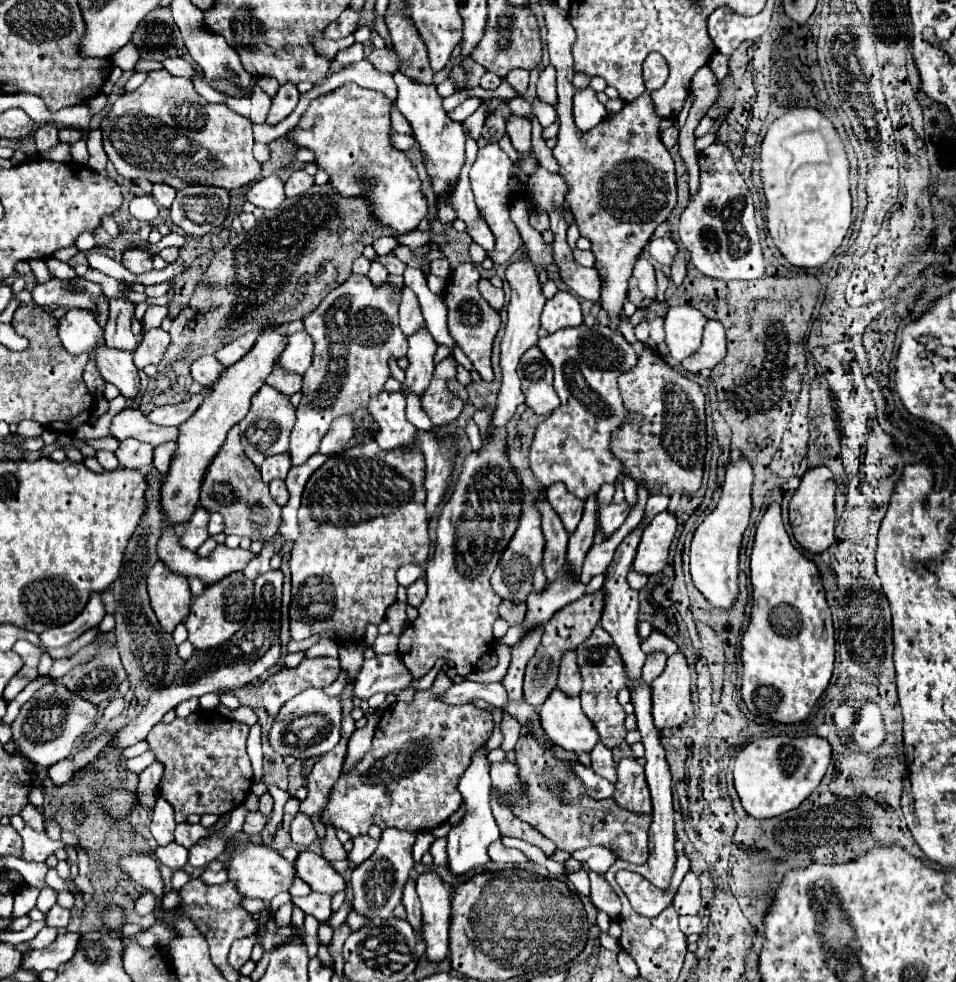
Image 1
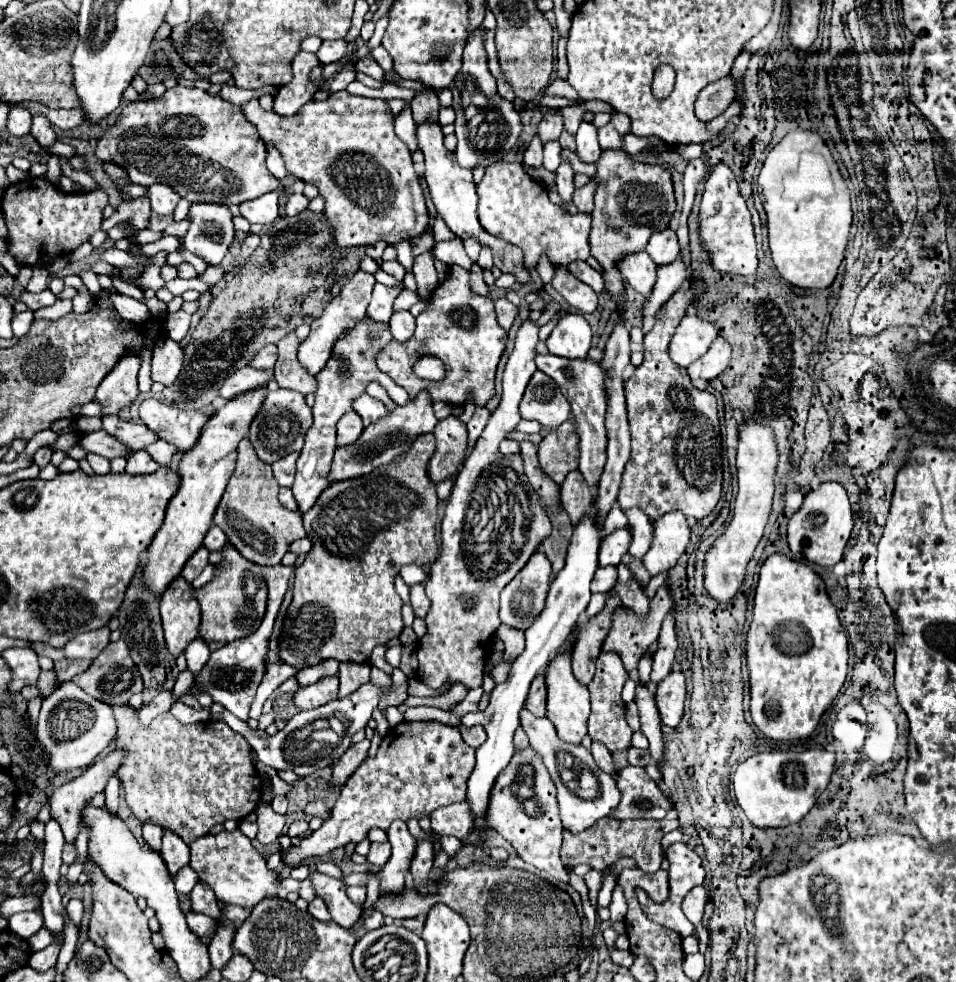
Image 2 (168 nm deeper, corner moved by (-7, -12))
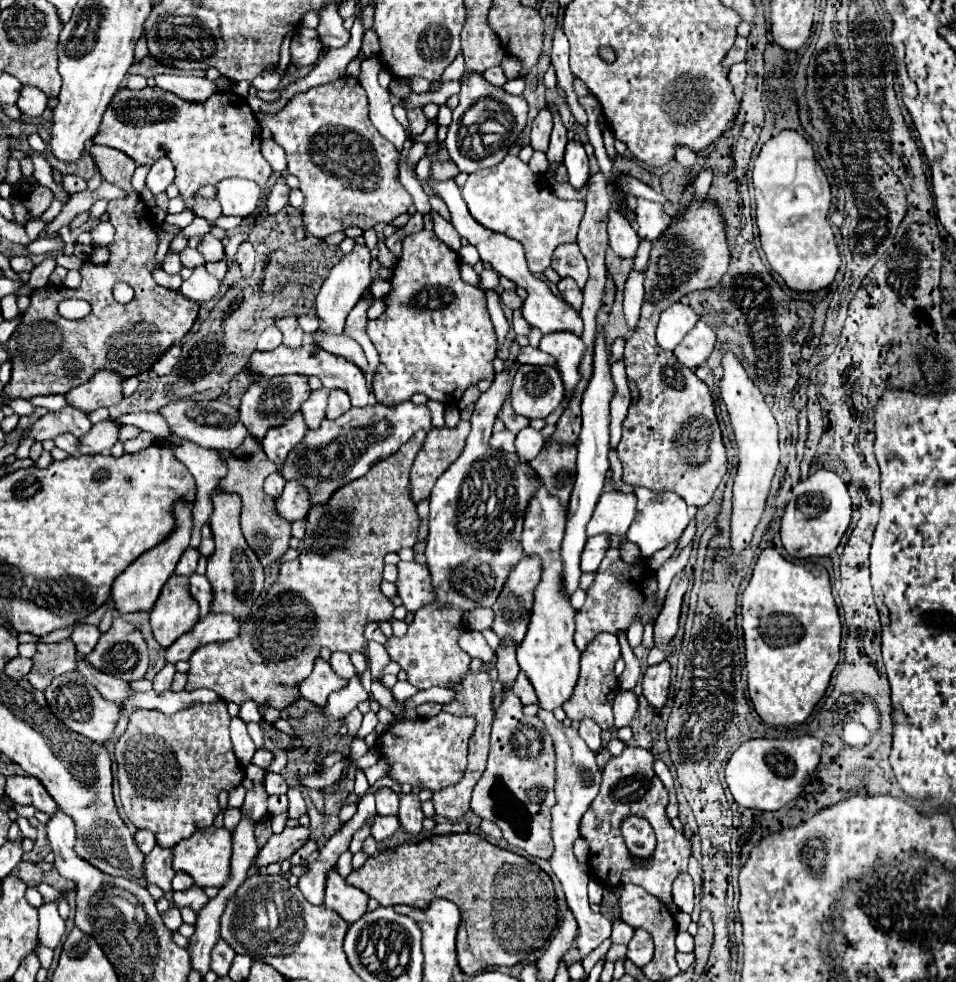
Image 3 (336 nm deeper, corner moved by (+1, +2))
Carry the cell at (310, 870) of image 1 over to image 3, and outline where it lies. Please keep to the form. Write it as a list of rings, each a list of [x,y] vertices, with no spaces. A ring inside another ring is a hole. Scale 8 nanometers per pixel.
[[[330,870],[326,876],[326,898],[324,906],[336,910],[348,924],[356,922],[366,912],[368,896],[350,886],[336,870]]]

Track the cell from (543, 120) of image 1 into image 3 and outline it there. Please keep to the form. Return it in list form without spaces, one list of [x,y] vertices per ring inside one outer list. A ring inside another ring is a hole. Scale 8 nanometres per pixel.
[[[534,152],[532,160],[530,160],[530,168],[536,170],[536,174],[544,174],[548,170],[548,160],[544,152]]]

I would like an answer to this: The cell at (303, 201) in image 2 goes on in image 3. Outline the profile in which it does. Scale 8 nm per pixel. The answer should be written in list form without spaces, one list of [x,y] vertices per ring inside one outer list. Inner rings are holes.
[[[280,178],[276,182],[276,186],[272,188],[272,192],[268,194],[268,200],[266,200],[266,208],[270,214],[276,214],[278,210],[282,210],[286,204],[288,204],[288,196],[290,196],[290,188],[286,186],[286,180]]]

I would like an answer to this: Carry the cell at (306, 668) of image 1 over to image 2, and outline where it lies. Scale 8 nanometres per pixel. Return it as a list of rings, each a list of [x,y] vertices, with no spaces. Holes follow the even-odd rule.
[[[328,676],[312,686],[306,686],[294,694],[294,702],[300,710],[312,710],[338,698],[338,676]]]

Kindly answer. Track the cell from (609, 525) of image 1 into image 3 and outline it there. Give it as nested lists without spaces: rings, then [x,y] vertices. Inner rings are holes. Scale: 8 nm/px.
[[[596,534],[592,538],[588,538],[586,546],[584,546],[584,554],[582,554],[582,562],[580,562],[580,568],[582,572],[596,572],[608,546],[610,546],[610,540],[608,540],[610,534]]]

